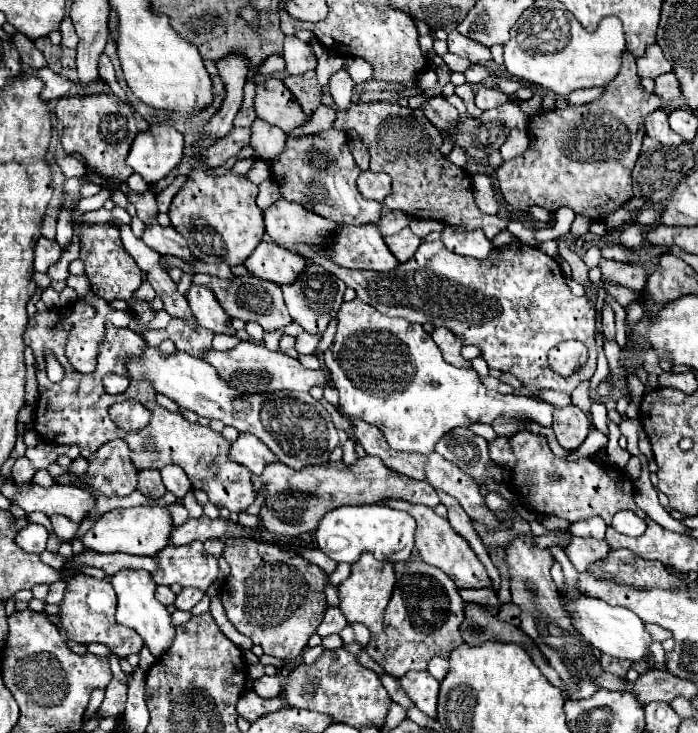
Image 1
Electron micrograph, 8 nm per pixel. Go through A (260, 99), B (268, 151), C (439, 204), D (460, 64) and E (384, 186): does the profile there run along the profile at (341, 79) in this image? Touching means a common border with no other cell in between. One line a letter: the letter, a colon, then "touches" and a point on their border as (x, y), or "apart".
A: apart
B: apart
C: touches (346, 109)
D: apart
E: apart

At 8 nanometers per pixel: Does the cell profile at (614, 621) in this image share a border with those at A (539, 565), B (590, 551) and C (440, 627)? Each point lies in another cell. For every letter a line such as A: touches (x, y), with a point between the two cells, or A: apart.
A: touches (578, 629)
B: touches (570, 561)
C: apart

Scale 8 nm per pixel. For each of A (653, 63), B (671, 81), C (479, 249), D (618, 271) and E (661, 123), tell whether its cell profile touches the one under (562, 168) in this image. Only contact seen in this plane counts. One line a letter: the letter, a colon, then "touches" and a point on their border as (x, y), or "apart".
A: touches (636, 68)
B: touches (659, 95)
C: apart
D: apart
E: touches (649, 115)

